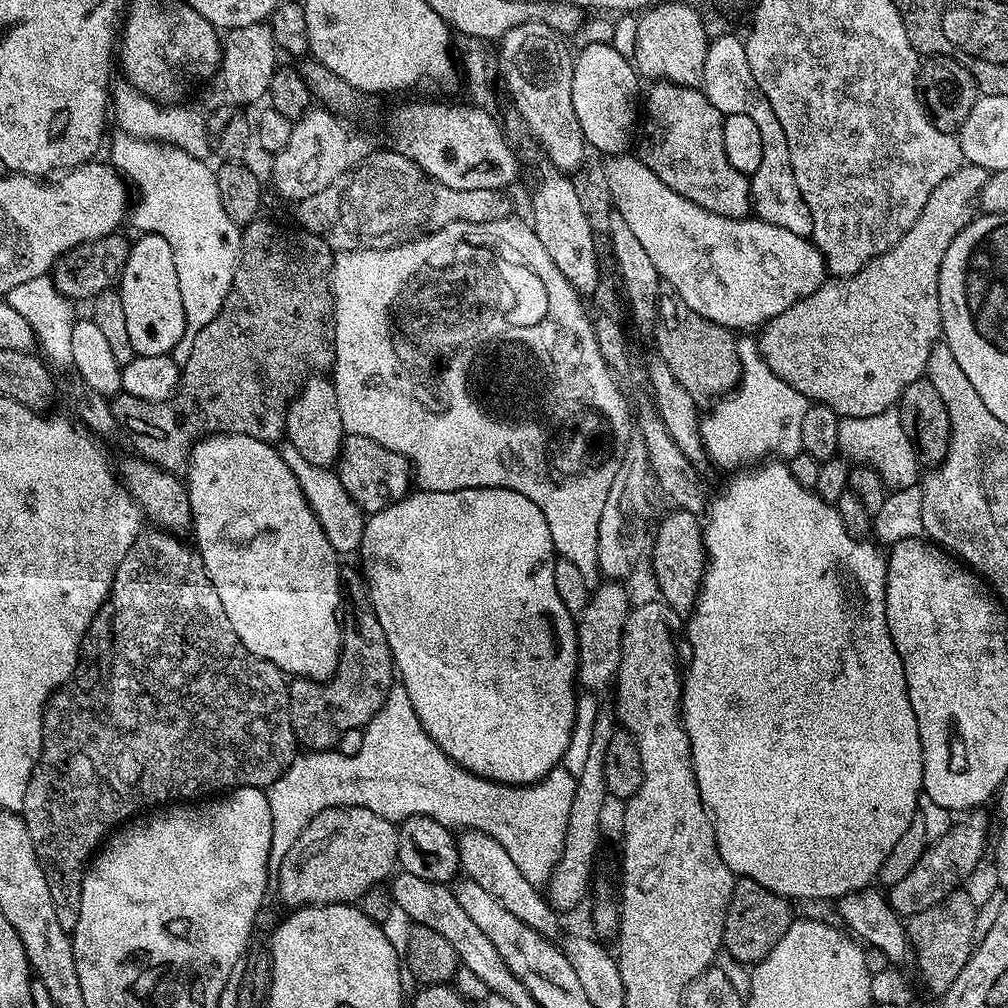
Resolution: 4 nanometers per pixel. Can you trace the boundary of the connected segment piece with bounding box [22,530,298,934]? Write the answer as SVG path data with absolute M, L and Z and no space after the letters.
M167 530L151 531L141 531L134 546L130 546L126 558L122 558L122 562L116 567L116 577L108 599L92 619L92 625L84 636L83 644L80 645L79 671L48 699L48 705L44 708L44 737L40 760L34 766L30 786L26 786L26 802L22 813L24 824L28 828L30 842L34 842L38 862L48 876L50 898L54 902L54 910L58 913L58 923L62 930L69 934L78 926L78 910L82 902L81 873L101 847L105 839L103 836L108 831L111 833L117 826L135 817L139 813L136 811L147 804L164 806L177 798L188 802L193 798L208 798L233 788L267 790L292 765L298 755L296 735L290 726L289 681L286 679L286 673L278 666L274 666L274 662L266 662L250 654L250 650L242 646L238 634L234 634L234 626L230 626L230 618L226 618L222 598L218 598L218 590L214 590L214 582L210 582L206 566L195 547L191 543L183 544L180 541L183 539L179 535Z

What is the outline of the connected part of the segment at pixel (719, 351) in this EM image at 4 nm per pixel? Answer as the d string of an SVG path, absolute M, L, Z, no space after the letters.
M668 290L661 295L656 305L655 351L670 366L682 390L690 393L697 402L715 401L732 391L740 378L740 355L736 349L737 337L729 329L694 314L686 302L675 292Z

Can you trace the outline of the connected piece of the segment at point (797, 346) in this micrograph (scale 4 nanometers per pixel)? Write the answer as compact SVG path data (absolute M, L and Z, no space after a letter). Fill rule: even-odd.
M967 162L961 164L958 170L954 170L954 174L950 174L950 178L945 178L934 189L934 194L930 194L926 206L922 206L922 214L918 214L918 222L914 222L914 226L910 226L910 230L906 230L906 234L893 248L886 250L878 258L874 258L865 268L858 270L858 274L825 279L824 283L818 286L818 290L814 290L814 294L794 302L794 306L782 310L782 314L778 314L773 320L763 325L759 329L758 343L760 345L760 353L764 355L764 361L768 363L770 370L774 370L774 374L778 374L778 378L785 380L791 388L801 392L809 402L830 406L830 410L834 410L836 415L841 418L846 416L850 418L870 418L870 414L882 414L889 411L900 399L906 388L915 380L921 379L928 371L930 350L942 336L940 327L940 295L938 294L942 258L946 258L946 250L950 250L950 242L954 242L956 235L973 220L974 209L980 199L980 192L986 186L989 175L990 173L982 166L974 166Z

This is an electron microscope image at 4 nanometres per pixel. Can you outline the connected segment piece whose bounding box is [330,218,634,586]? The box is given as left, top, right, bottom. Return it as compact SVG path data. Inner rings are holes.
M509 218L507 220L494 220L492 222L478 222L477 224L471 224L465 220L459 220L450 226L446 226L442 230L438 230L437 232L429 232L428 235L421 236L419 240L412 240L408 244L399 244L393 248L379 248L378 250L354 250L353 252L339 253L339 255L337 255L332 262L332 297L334 298L334 306L336 307L336 360L332 363L330 369L330 379L336 388L336 393L338 394L338 414L342 414L342 426L344 427L344 431L347 433L347 435L361 436L362 438L374 438L374 442L378 442L378 446L386 446L386 450L394 450L398 454L402 454L412 464L415 483L425 492L453 492L454 490L466 490L467 488L509 488L518 494L526 494L526 498L530 498L530 502L534 502L536 505L538 505L538 507L542 510L542 514L548 520L552 541L556 547L557 557L562 560L574 562L574 566L578 566L579 572L582 573L582 578L586 578L588 585L596 586L599 585L602 580L602 575L600 573L598 564L599 519L602 516L602 506L604 506L606 503L606 494L609 493L610 486L613 485L614 474L617 473L618 466L621 465L622 454L624 454L626 442L629 441L630 430L634 426L634 412L632 408L628 409L628 400L622 393L620 393L620 388L618 385L616 385L616 381L618 381L617 377L614 375L613 370L609 368L608 364L603 360L601 351L598 350L598 341L595 338L593 321L589 318L587 320L587 318L584 317L584 308L582 305L580 305L581 297L578 295L576 289L570 286L570 282L566 282L566 278L560 273L558 266L554 266L554 262L550 262L548 255L544 250L542 250L542 248L538 248L536 244L522 244L522 242L538 242L538 240L528 238L529 234L532 233L531 223L524 221L523 224L522 221L516 219L517 218ZM490 238L494 238L494 240L500 240L500 242L505 242L508 244L508 258L506 258L502 265L499 265L496 276L496 278L502 282L502 296L500 296L500 298L504 298L504 300L500 300L500 304L504 304L504 312L510 312L510 308L520 308L518 290L524 290L524 286L526 286L526 272L524 272L522 268L516 268L516 260L514 260L515 249L517 248L524 252L531 252L531 259L535 261L534 267L536 271L538 271L538 274L543 277L544 282L546 282L546 286L552 288L552 292L558 292L558 298L554 298L554 300L552 300L552 304L554 304L554 312L546 312L546 314L554 314L554 316L550 316L550 318L542 318L544 322L532 322L532 324L504 324L500 316L494 316L492 314L492 310L490 310L490 308L492 308L492 298L494 298L494 296L490 296L490 298L488 298L488 302L486 302L486 296L484 296L484 294L478 294L478 292L482 292L482 290L474 290L474 288L488 288L491 286L490 278L487 277L488 272L486 269L482 268L479 271L474 271L472 274L472 268L476 267L478 264L478 254L480 255L484 249L484 240L486 240L486 242L490 242ZM582 412L588 412L588 414L594 414L594 412L596 412L596 414L600 414L598 426L586 434L584 448L580 450L580 454L582 454L582 456L586 456L586 458L590 458L590 460L594 460L594 462L596 462L596 470L586 470L586 472L590 472L592 476L570 476L570 482L564 482L564 484L560 486L560 484L556 484L556 454L558 454L560 450L564 450L564 446L566 446L568 438L572 436L572 434L568 434L568 432L564 432L564 434L562 434L562 430L566 428L568 420L572 420L572 426L576 426L576 428L578 428L578 424L580 424L580 422L586 422L586 420L584 420L586 416L580 416L580 418L576 416L576 414L582 414Z

